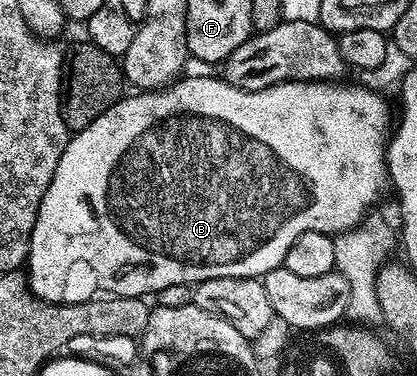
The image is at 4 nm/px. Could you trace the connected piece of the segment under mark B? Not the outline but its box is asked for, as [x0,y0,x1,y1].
[27,76,391,302]

